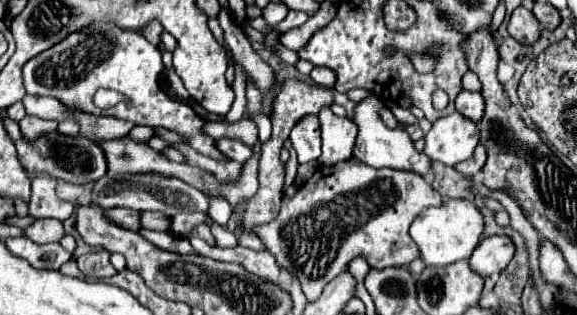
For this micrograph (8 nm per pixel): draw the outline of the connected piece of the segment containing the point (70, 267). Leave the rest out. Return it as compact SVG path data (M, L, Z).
M73 258L61 266L61 274L67 274L67 276L75 276L75 278L81 278L81 280L91 280L89 276L85 276L85 274L83 274L83 272L77 268L77 262L75 262Z

